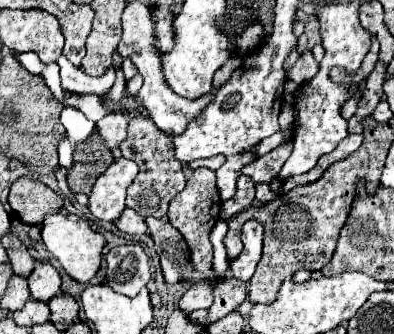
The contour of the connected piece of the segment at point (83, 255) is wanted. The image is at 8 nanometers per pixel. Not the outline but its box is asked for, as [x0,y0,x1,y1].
[40,210,106,282]

